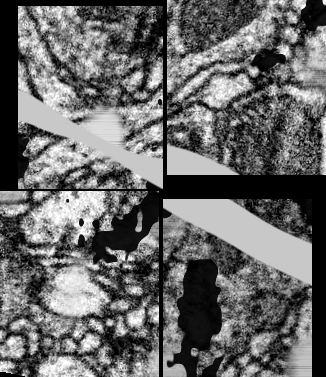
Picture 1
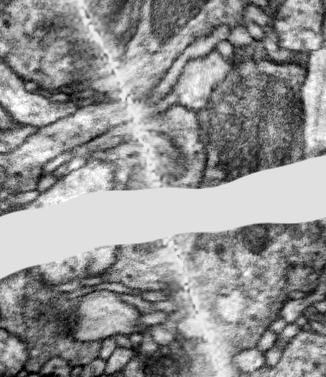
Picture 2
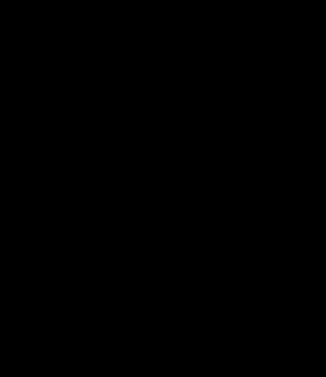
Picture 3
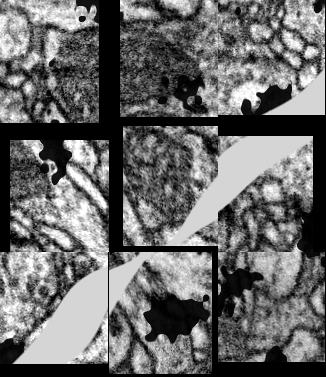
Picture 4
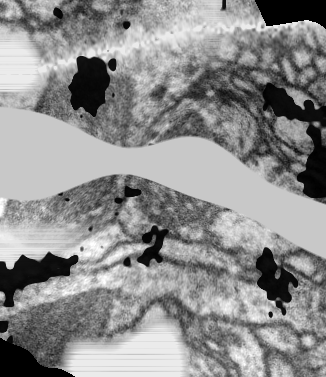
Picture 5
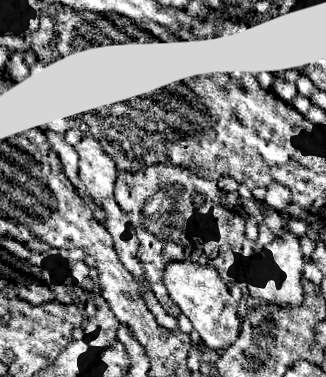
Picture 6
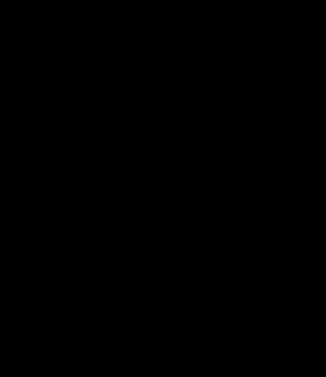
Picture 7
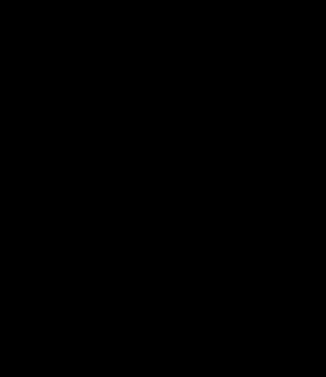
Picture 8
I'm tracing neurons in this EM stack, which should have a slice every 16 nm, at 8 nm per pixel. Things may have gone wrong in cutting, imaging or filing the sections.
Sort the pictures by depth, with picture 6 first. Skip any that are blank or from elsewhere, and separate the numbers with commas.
6, 2, 1, 5, 4

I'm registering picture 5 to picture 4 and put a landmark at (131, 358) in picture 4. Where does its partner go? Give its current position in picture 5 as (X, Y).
(268, 345)

